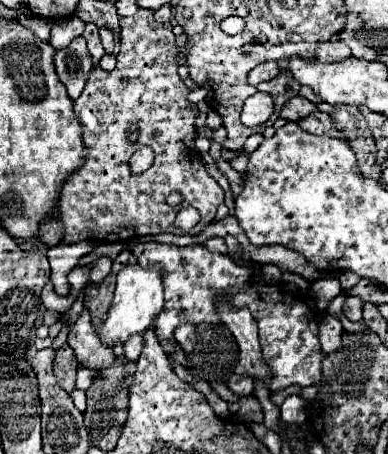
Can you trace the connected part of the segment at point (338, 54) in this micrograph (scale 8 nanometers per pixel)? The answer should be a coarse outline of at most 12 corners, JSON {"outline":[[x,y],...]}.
{"outline":[[343,41],[317,43],[319,61],[333,63],[351,57]]}

